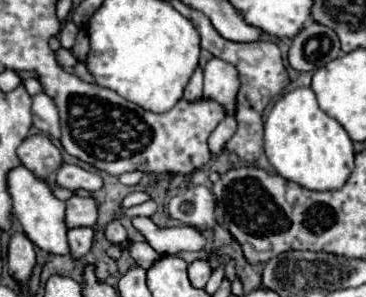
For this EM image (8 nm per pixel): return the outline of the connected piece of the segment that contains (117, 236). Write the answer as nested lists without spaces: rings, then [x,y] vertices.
[[[118,217],[112,219],[112,221],[106,225],[104,235],[106,235],[106,239],[108,239],[110,243],[114,243],[114,245],[120,245],[120,243],[126,241],[126,229],[122,227],[122,223],[120,223]]]

